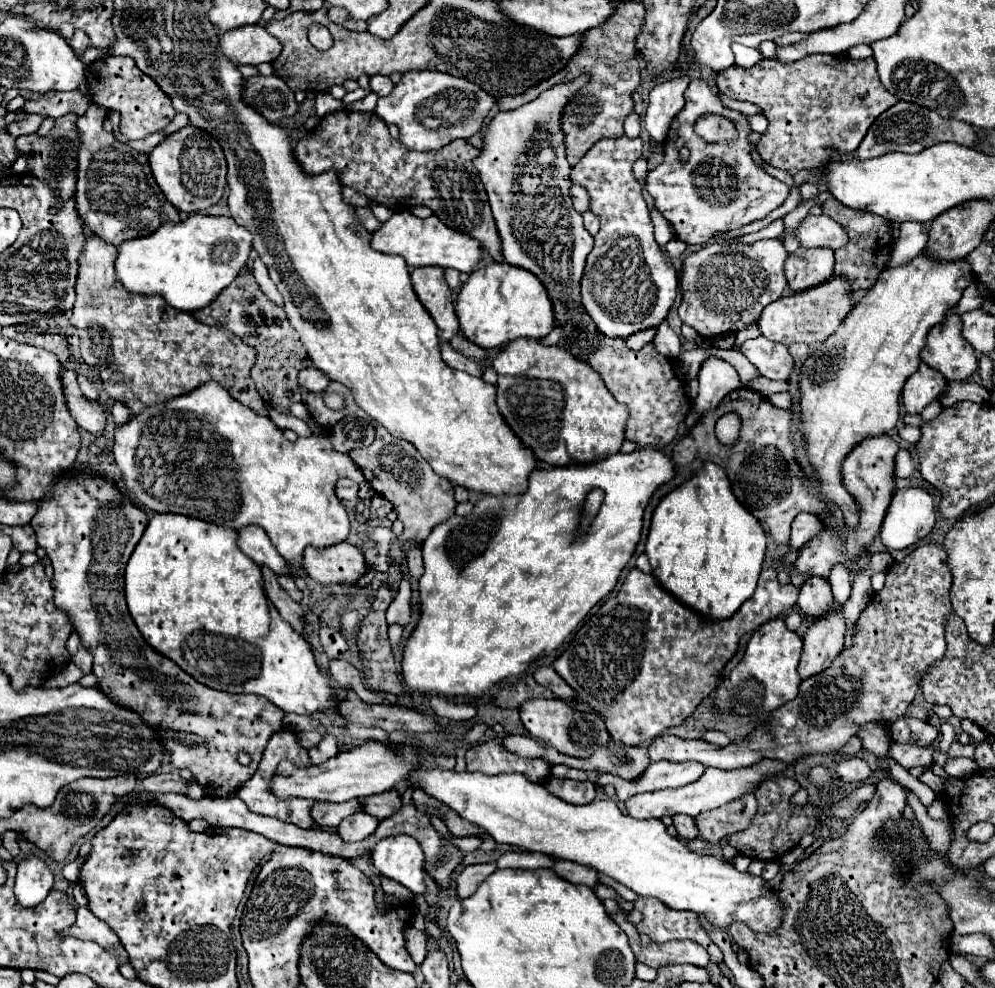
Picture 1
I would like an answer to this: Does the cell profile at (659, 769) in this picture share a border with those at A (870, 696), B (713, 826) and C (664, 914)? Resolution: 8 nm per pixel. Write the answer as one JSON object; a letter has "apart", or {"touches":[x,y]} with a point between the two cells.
{"A":{"touches":[681,761]},"B":"apart","C":"apart"}

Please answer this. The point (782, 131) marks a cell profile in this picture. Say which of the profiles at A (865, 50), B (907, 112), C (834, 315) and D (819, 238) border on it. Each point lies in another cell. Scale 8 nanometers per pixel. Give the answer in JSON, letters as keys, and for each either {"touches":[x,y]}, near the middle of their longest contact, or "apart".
{"A":{"touches":[858,60]},"B":{"touches":[872,123]},"C":"apart","D":"apart"}

